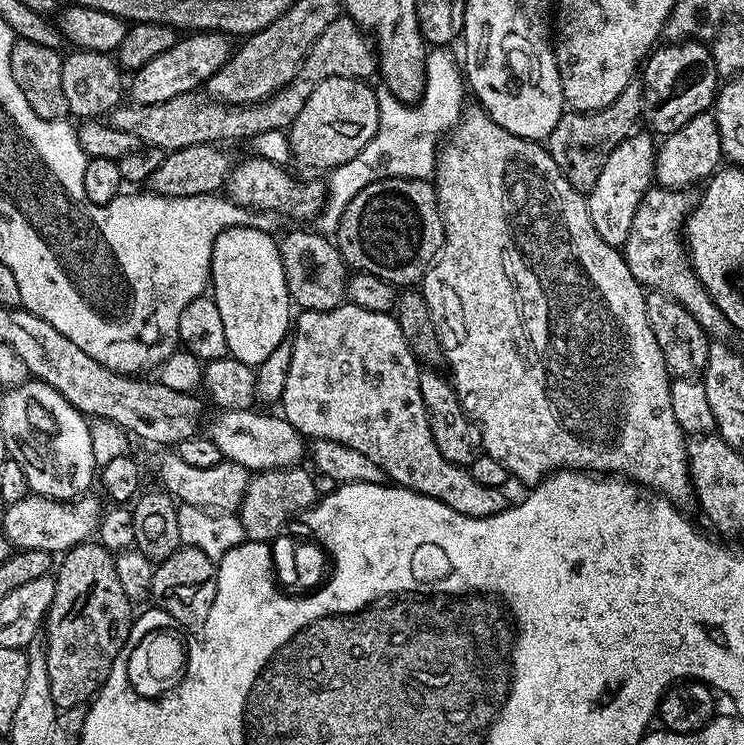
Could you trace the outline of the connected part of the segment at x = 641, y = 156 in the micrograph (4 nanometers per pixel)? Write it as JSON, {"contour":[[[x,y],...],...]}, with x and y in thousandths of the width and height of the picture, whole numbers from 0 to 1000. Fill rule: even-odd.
{"contour":[[[860,174],[844,184],[831,195],[815,212],[815,223],[809,223],[809,234],[804,234],[804,244],[789,258],[790,286],[793,298],[798,298],[798,309],[804,309],[804,319],[815,325],[821,333],[837,334],[841,319],[847,319],[847,303],[852,303],[852,287],[870,260],[871,254],[878,251],[880,238],[880,217],[883,205],[883,189],[870,176]]]}

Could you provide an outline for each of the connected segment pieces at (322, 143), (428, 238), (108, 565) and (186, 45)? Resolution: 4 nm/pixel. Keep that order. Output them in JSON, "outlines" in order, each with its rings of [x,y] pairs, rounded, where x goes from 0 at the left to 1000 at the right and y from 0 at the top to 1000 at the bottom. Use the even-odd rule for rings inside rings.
{"outlines":[[[[438,105],[422,115],[422,126],[411,132],[406,153],[386,173],[392,204],[414,226],[445,228],[470,217],[492,196],[508,174],[508,132],[499,111],[476,105]]],[[[524,238],[492,250],[458,287],[449,326],[469,361],[496,365],[528,384],[563,383],[597,330],[597,294],[586,275],[585,246]]],[[[132,728],[106,730],[79,748],[78,761],[73,768],[75,774],[73,808],[65,820],[59,859],[62,899],[67,905],[67,932],[77,952],[101,950],[122,941],[142,915],[153,894],[153,883],[159,883],[167,863],[171,862],[180,831],[180,820],[177,821],[180,811],[164,792],[155,757],[156,746]]],[[[266,43],[238,52],[223,72],[212,72],[202,83],[180,97],[175,107],[175,134],[180,140],[211,140],[239,126],[265,122],[278,114],[284,102],[296,93],[315,68],[315,59],[298,43]],[[177,129],[177,130],[176,130]]]]}

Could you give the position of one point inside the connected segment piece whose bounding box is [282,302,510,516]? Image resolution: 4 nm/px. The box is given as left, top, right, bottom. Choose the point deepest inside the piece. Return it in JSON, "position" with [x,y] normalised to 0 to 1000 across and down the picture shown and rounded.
{"position":[473,509]}

